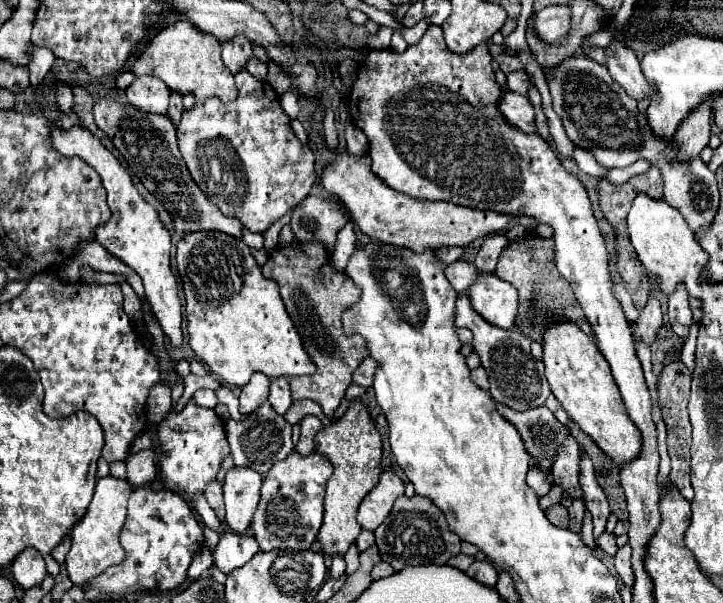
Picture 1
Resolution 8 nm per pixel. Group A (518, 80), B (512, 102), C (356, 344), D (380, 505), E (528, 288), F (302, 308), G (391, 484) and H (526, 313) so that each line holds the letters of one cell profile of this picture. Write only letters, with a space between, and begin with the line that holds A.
A
B
C F
D G
E H

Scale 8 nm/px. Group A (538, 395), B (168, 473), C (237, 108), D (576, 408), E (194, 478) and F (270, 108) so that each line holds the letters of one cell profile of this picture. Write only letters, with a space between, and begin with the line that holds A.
A
B E
C F
D

